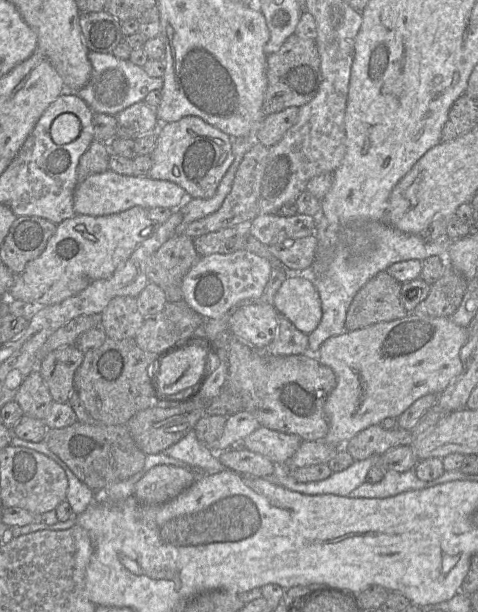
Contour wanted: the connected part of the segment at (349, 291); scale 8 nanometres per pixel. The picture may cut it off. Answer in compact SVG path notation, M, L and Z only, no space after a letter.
M369 220L359 226L369 241L369 250L363 254L351 254L347 247L337 247L333 256L320 258L316 249L315 259L309 271L300 272L308 276L317 288L322 305L322 319L317 328L308 334L308 349L317 354L320 346L330 337L345 333L348 308L359 290L377 273L387 270L396 262L410 259L425 260L430 256L445 257L453 240L424 241L420 235L404 233L383 221Z

